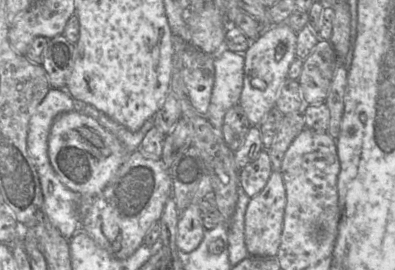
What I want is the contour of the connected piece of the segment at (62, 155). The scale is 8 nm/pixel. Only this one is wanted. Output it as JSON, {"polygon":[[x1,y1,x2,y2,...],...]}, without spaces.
{"polygon":[[73,110,62,113,53,122,48,138,50,164,61,183,81,196,98,195,127,155,119,140,90,116]]}

